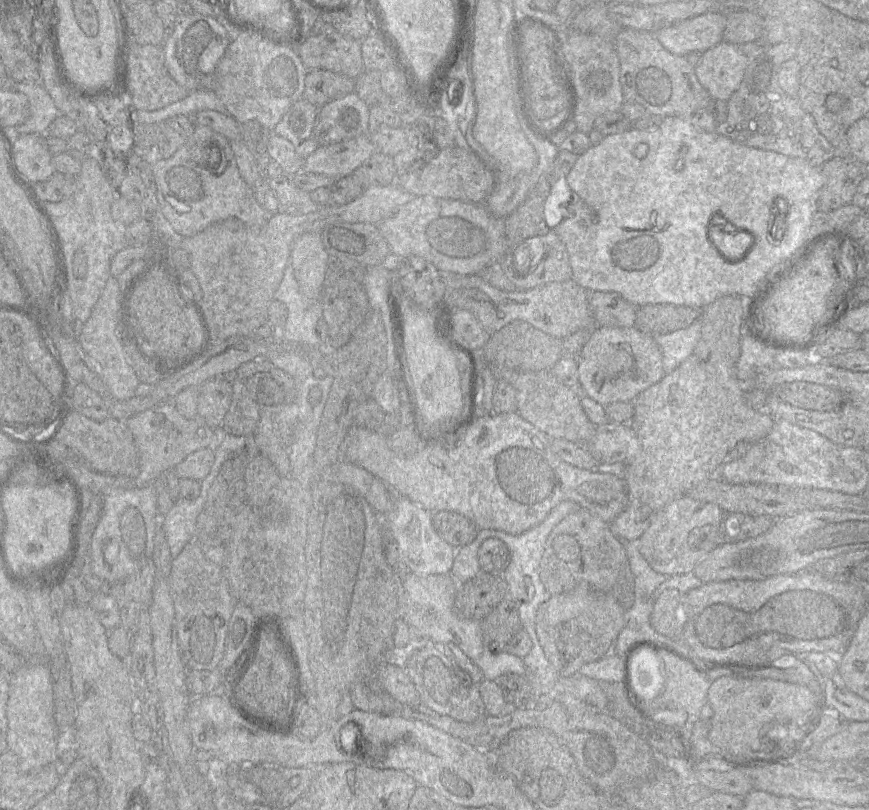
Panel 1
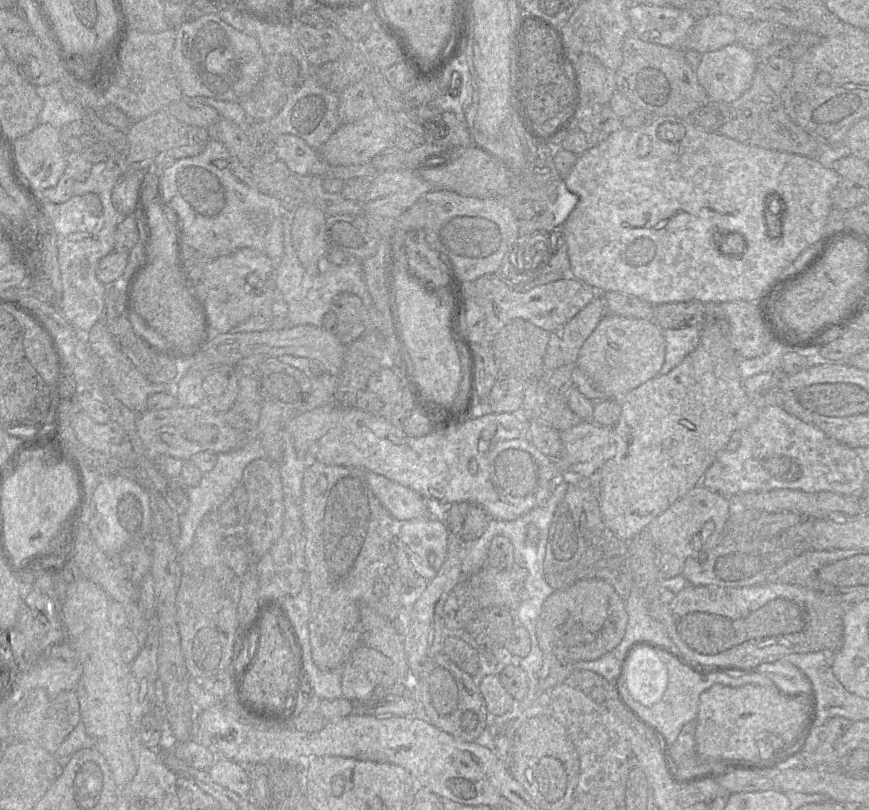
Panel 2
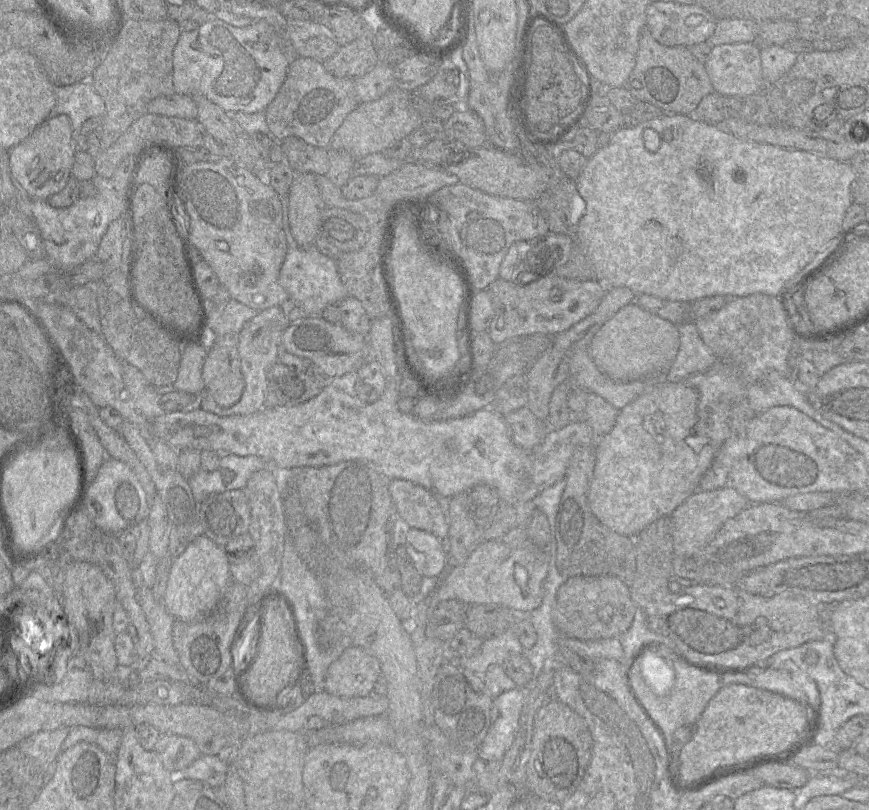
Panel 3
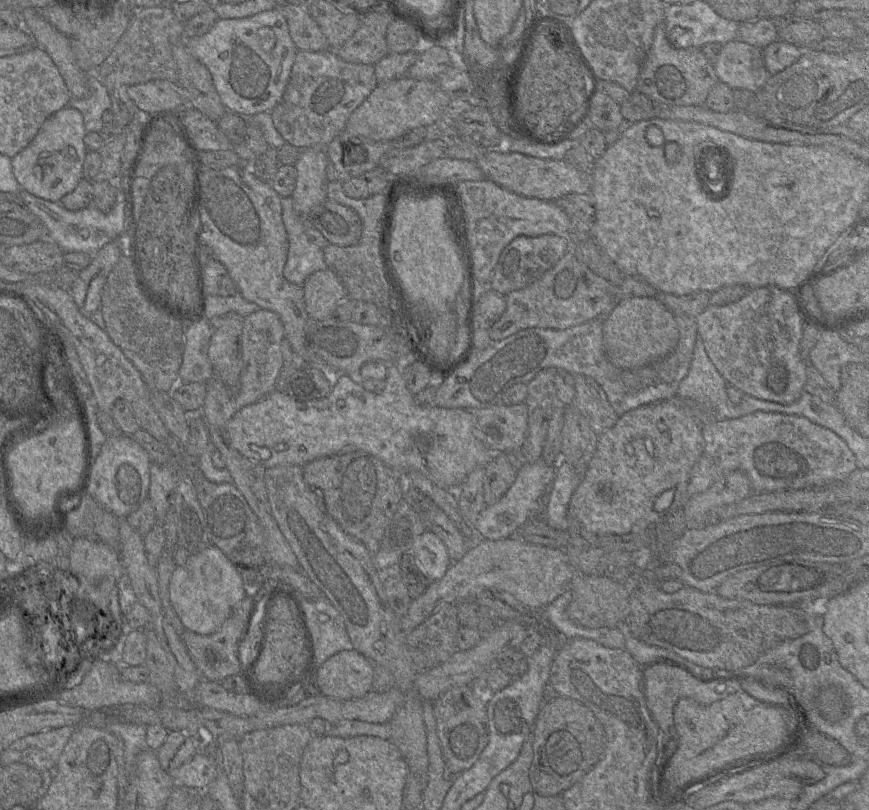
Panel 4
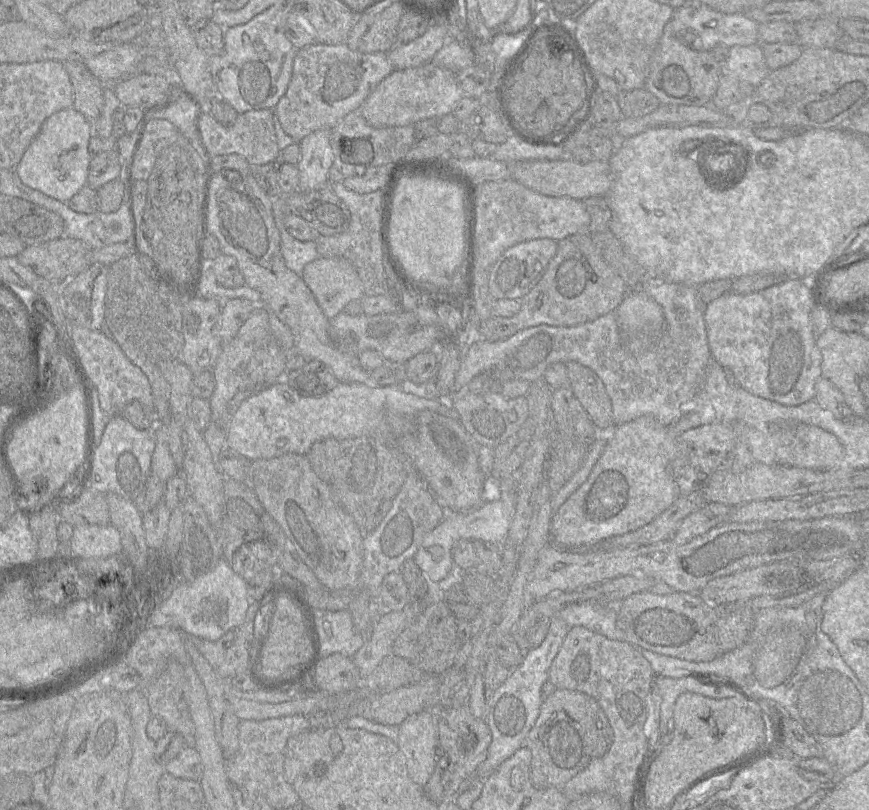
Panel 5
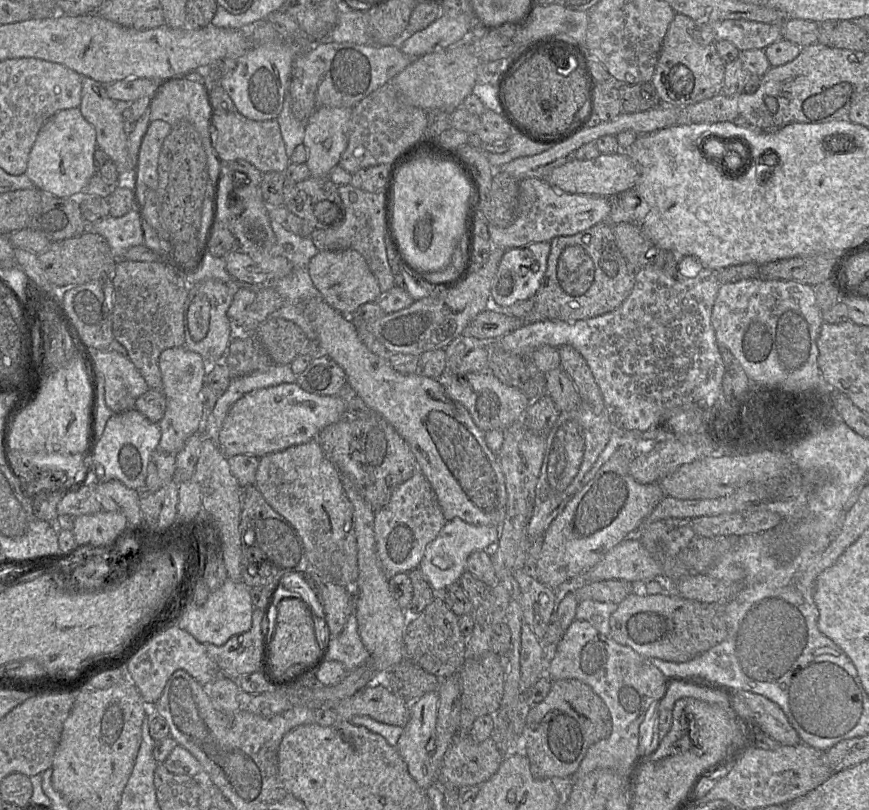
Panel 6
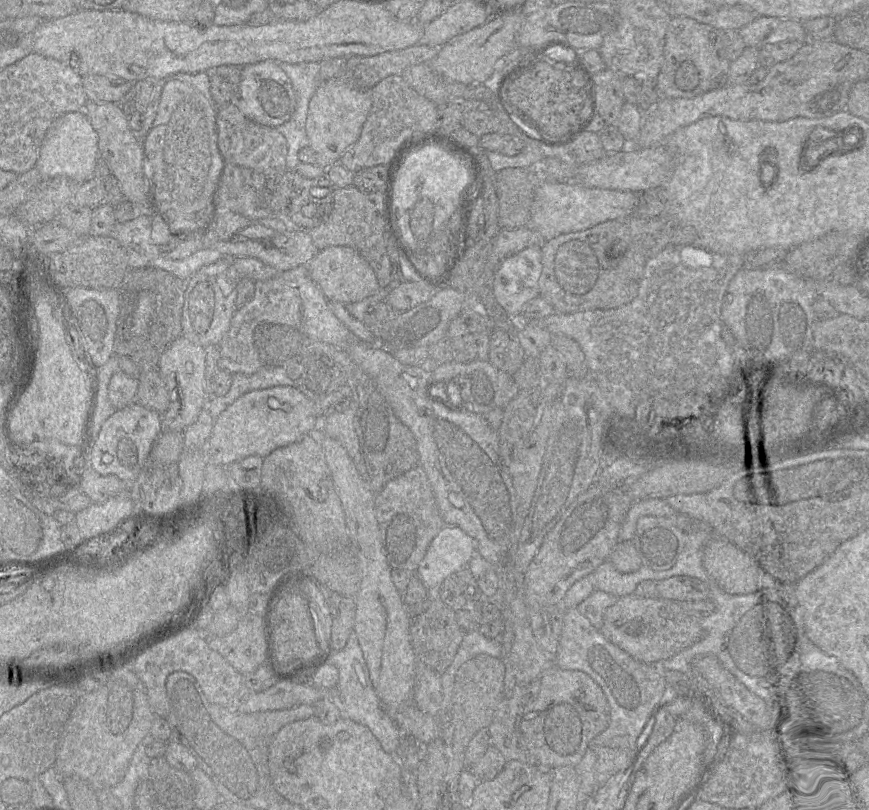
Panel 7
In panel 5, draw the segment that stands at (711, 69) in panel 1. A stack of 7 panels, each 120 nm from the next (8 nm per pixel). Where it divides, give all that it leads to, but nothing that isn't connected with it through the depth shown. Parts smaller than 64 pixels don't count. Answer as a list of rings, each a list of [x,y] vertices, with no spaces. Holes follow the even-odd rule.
[[[760,44],[729,48],[724,71],[735,76],[740,82],[749,82],[757,87],[770,73]]]

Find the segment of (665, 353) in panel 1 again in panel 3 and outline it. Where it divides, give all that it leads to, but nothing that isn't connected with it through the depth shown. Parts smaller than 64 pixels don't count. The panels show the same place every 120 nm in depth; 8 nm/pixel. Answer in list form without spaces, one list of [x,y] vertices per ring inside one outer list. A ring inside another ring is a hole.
[[[693,321],[678,325],[680,346],[666,374],[668,382],[679,382],[686,377],[708,370],[718,358],[704,343]]]

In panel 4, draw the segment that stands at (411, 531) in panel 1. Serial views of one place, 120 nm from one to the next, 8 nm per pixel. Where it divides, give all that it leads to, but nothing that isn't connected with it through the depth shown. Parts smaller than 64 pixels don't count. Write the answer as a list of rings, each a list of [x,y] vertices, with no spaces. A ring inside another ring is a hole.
[[[431,531],[417,536],[407,553],[414,556],[417,566],[429,582],[441,579],[452,564],[445,544]]]

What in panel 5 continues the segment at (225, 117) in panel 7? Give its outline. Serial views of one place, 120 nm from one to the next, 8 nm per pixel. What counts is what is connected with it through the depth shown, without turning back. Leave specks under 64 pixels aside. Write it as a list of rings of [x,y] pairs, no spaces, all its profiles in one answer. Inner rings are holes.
[[[272,109],[251,110],[238,114],[233,125],[224,126],[210,112],[204,113],[202,111],[197,120],[197,126],[201,139],[210,156],[239,154],[250,165],[264,165],[275,160],[280,160],[281,151],[278,148],[274,129],[274,115],[274,110]]]

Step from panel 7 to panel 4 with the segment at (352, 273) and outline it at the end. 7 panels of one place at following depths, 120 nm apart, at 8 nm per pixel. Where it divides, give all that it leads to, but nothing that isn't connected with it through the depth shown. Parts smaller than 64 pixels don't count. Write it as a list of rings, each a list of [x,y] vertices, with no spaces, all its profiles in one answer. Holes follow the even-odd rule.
[[[330,268],[312,273],[303,288],[310,320],[323,321],[333,317],[337,306],[347,298],[344,285]]]

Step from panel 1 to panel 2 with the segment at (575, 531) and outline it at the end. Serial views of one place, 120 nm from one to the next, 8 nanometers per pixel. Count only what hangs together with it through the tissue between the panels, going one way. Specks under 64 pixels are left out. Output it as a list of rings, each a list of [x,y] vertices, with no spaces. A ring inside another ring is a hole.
[[[599,472],[589,477],[577,477],[569,483],[549,529],[544,558],[545,580],[555,591],[583,579],[603,580],[613,586],[623,600],[627,600],[634,585],[629,542],[618,538],[602,519],[598,499]]]

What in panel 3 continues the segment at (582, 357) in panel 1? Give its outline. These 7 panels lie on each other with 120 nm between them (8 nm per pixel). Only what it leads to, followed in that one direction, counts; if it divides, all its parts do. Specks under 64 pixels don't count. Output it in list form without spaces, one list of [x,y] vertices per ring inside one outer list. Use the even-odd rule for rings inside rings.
[[[632,302],[615,313],[595,334],[587,351],[597,368],[618,382],[667,373],[680,346],[678,326]]]

